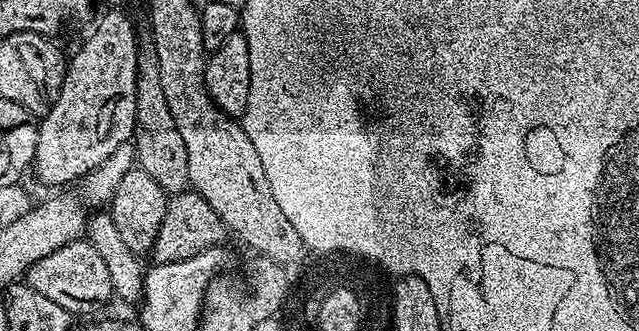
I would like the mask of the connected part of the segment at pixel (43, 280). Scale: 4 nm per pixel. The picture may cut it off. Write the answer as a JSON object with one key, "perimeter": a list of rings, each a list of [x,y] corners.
{"perimeter":[[[79,239],[52,251],[52,255],[44,255],[24,274],[25,284],[31,285],[40,295],[52,299],[52,303],[60,303],[72,315],[86,313],[93,305],[102,305],[115,296],[112,277],[103,256],[87,239]]]}

